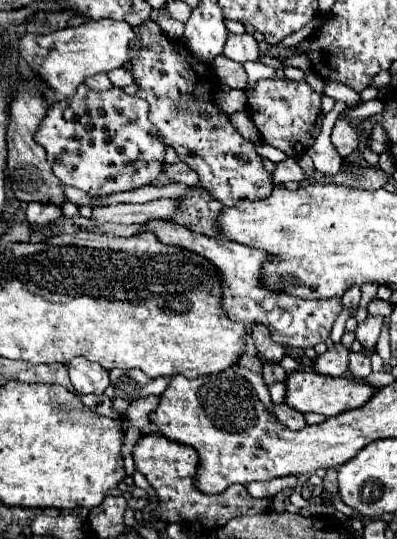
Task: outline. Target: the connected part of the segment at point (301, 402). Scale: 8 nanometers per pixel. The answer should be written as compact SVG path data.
M292 372L288 374L288 382L286 382L286 404L296 408L298 412L302 414L308 414L308 412L316 412L316 414L322 414L322 416L336 416L340 412L346 412L346 410L354 410L362 404L366 404L372 394L376 392L376 388L372 388L370 384L366 382L356 382L352 378L334 378L334 376L322 376L322 374L316 374L316 372Z

